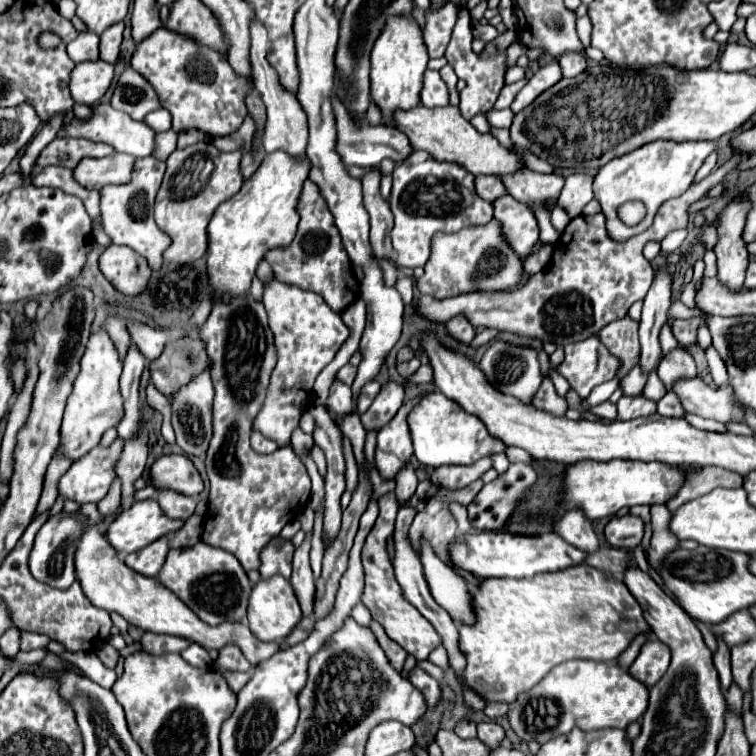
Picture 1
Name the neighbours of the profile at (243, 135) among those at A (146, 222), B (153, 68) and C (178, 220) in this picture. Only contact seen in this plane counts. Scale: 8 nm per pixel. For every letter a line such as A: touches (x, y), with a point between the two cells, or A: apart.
A: apart
B: touches (232, 132)
C: touches (225, 151)

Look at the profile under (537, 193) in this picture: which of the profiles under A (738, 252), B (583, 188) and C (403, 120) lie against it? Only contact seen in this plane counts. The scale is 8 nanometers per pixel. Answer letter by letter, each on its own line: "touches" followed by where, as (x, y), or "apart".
A: apart
B: touches (562, 188)
C: touches (512, 172)

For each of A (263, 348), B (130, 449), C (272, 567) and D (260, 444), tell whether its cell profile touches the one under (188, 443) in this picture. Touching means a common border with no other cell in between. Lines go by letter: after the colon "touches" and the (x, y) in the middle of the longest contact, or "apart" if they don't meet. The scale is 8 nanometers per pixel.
A: touches (212, 409)
B: apart
C: apart
D: apart

